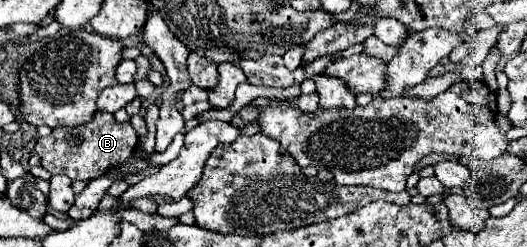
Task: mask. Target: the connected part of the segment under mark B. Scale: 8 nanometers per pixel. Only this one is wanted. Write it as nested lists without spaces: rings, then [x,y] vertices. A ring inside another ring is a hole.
[[[96,111],[92,119],[84,125],[78,127],[56,127],[48,137],[38,137],[36,141],[36,153],[42,159],[42,167],[50,173],[64,173],[72,181],[82,179],[82,181],[92,181],[100,175],[104,175],[108,169],[114,165],[124,163],[128,159],[131,147],[136,150],[139,145],[139,136],[130,122],[120,123],[114,119],[112,113]],[[70,133],[78,133],[84,141],[80,145],[68,145],[66,137]]]

